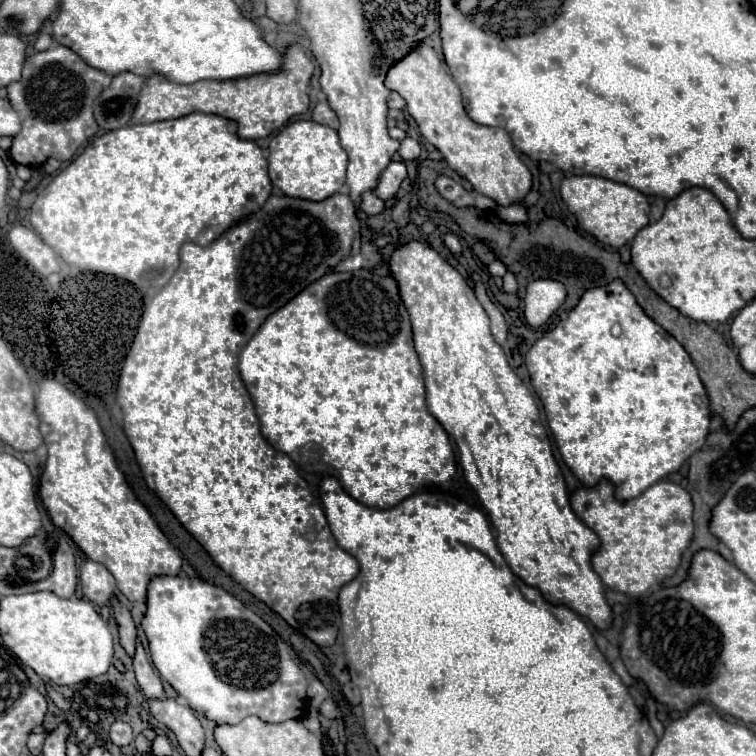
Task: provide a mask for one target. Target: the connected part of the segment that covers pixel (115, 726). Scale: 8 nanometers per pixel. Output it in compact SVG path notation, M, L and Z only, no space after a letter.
M116 721L112 723L110 727L110 741L118 747L124 747L128 743L134 741L134 733L132 733L132 727L128 723L122 723L122 721Z

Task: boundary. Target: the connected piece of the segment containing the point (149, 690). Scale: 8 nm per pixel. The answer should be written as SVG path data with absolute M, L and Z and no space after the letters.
M140 639L136 641L136 653L132 657L134 661L134 671L136 671L136 679L138 679L138 685L142 689L142 693L150 699L162 699L164 697L164 689L162 689L162 681L156 673L156 669L152 667Z

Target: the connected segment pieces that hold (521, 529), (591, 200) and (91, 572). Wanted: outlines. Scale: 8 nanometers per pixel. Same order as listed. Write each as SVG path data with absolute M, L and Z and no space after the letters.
M412 241L410 245L402 245L394 251L394 255L390 257L390 271L394 275L394 279L398 281L398 287L400 287L400 295L402 295L402 301L410 313L410 323L412 323L412 333L414 333L414 345L416 345L416 353L420 357L420 363L424 367L424 383L426 383L426 403L428 403L428 409L430 413L440 421L440 425L446 429L448 435L454 437L456 445L458 445L458 451L460 451L460 463L462 463L462 469L464 469L464 477L466 481L476 489L478 497L480 497L480 503L484 507L484 511L488 513L490 517L490 523L494 527L494 533L496 533L496 543L498 543L498 549L500 553L504 555L508 567L512 569L512 573L516 577L520 577L526 585L530 587L536 587L542 597L552 603L552 605L564 605L568 607L570 611L582 615L582 617L588 617L590 623L598 629L610 629L612 627L612 609L606 601L606 595L604 595L604 583L602 579L598 577L598 573L592 569L592 555L598 551L600 547L600 539L598 535L588 529L572 511L570 507L570 499L568 499L568 491L566 491L566 481L560 473L560 467L552 455L552 447L550 447L550 439L546 435L546 429L540 425L540 411L538 411L538 405L532 397L532 393L528 391L528 387L520 381L520 377L512 371L512 367L508 365L506 361L506 355L502 351L502 347L494 341L492 333L490 333L490 319L486 315L486 311L482 309L482 305L478 303L474 291L470 289L470 285L466 283L466 279L454 269L450 267L430 245L426 243L418 243L418 241Z
M574 175L562 181L560 195L570 213L574 213L574 217L582 225L582 229L604 245L622 247L630 243L642 227L648 225L648 201L644 193L630 185L594 175Z
M86 559L80 565L80 587L82 587L82 593L92 603L104 607L110 601L110 597L114 595L116 581L102 563Z

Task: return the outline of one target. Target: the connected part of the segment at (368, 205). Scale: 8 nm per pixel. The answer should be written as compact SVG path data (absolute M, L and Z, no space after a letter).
M366 191L362 195L362 209L366 215L378 215L386 209L386 201L380 199L378 195L374 195L374 191Z

